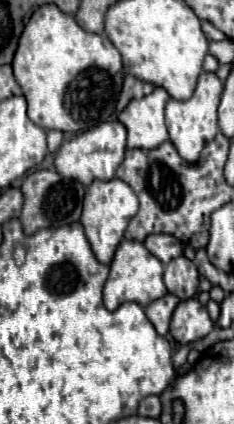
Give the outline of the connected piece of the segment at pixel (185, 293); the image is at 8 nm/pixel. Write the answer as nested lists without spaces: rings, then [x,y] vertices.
[[[178,256],[166,264],[164,284],[170,294],[178,296],[180,300],[194,298],[198,294],[198,270],[192,260],[186,256]]]

